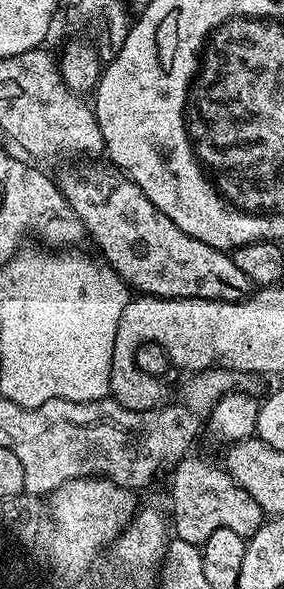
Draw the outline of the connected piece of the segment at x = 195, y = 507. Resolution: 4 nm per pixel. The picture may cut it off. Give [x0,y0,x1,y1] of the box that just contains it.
[169,455,265,546]

